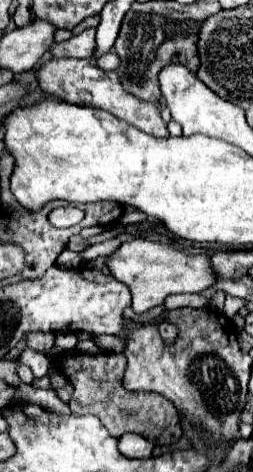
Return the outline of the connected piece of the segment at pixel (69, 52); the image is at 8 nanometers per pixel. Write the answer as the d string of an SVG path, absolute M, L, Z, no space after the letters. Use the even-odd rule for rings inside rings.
M94 28L84 30L78 36L72 36L66 42L56 42L50 46L50 52L54 58L90 58L92 52L96 50L96 42L94 42Z

